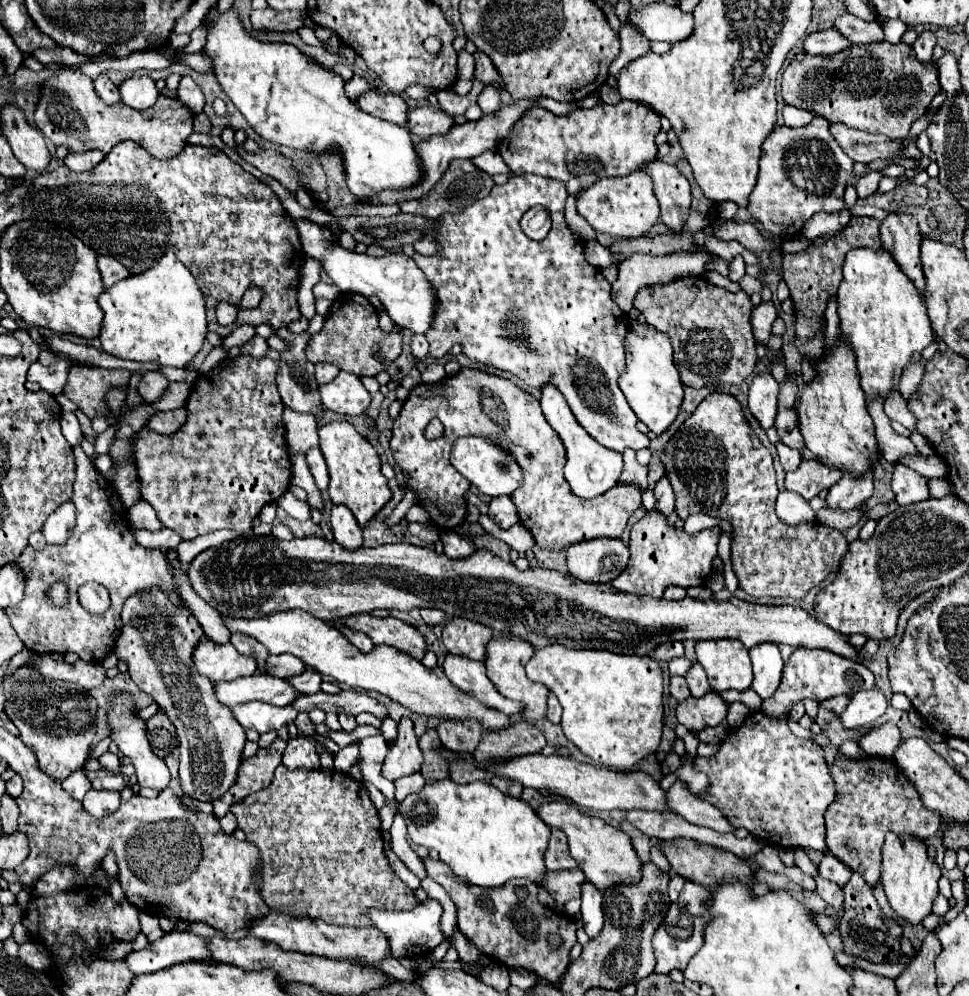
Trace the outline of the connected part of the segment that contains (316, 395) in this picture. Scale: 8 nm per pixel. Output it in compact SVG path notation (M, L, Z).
M280 328L278 336L288 342L288 350L284 350L280 354L280 368L278 368L278 392L282 396L282 402L288 408L292 408L294 412L312 414L316 418L322 418L324 416L324 406L320 404L320 392L318 392L316 376L314 376L314 364L310 364L308 358L304 356L304 350L306 350L312 336L308 332L292 334L288 328Z

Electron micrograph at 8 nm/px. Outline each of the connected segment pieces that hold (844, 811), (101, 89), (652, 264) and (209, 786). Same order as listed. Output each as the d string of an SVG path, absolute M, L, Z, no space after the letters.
M838 752L834 764L828 768L836 786L836 802L832 802L824 812L826 852L838 858L852 872L858 872L874 888L880 884L880 850L884 844L884 834L894 830L898 834L916 834L918 838L926 840L934 836L942 820L936 816L936 812L928 812L928 808L920 804L916 788L908 784L908 778L904 772L900 772L892 758L866 756L858 760Z
M100 74L96 80L94 80L94 88L96 88L96 94L102 96L104 104L116 104L116 102L122 102L120 100L120 92L118 92L118 86L114 86L108 76Z
M692 252L692 254L672 254L672 256L648 256L648 254L634 254L630 258L626 258L620 264L620 272L618 272L618 280L612 286L612 300L620 306L620 310L624 310L626 314L630 314L634 310L632 302L634 296L638 292L638 288L642 286L650 286L650 284L664 284L668 280L674 278L684 278L684 276L702 276L706 270L706 262L708 262L710 254L708 252Z
M160 588L130 596L124 602L122 622L124 628L116 640L118 658L126 660L132 680L158 702L160 710L178 730L180 786L184 794L198 802L214 802L238 778L246 736L230 708L216 700L212 680L198 676L196 666L192 666L192 648L206 638L202 626L186 604L184 608L176 608Z

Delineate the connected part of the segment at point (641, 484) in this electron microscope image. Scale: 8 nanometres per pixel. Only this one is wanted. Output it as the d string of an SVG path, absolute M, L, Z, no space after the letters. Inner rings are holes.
M626 450L623 453L623 461L624 466L622 474L620 474L620 482L622 484L634 484L640 490L644 490L648 484L648 467L642 466L636 461L634 450Z

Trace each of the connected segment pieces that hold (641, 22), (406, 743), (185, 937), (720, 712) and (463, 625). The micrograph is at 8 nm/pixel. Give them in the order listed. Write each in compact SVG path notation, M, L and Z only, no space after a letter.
M650 4L630 14L630 20L644 30L648 40L664 40L676 44L692 36L694 16L668 4Z
M402 718L398 724L398 740L388 748L382 774L394 782L402 776L420 772L422 762L424 762L424 756L422 756L422 750L418 748L418 738L414 734L412 720Z
M170 932L156 942L150 942L144 950L130 952L124 960L134 974L148 974L184 960L212 960L212 956L208 952L208 942L202 936Z
M708 692L702 698L686 698L676 706L676 718L688 730L704 730L708 726L718 726L726 718L728 706L716 692Z
M454 616L444 626L442 642L450 654L458 654L458 656L466 656L466 658L484 662L486 644L488 644L488 640L492 640L492 636L494 634L488 626Z

